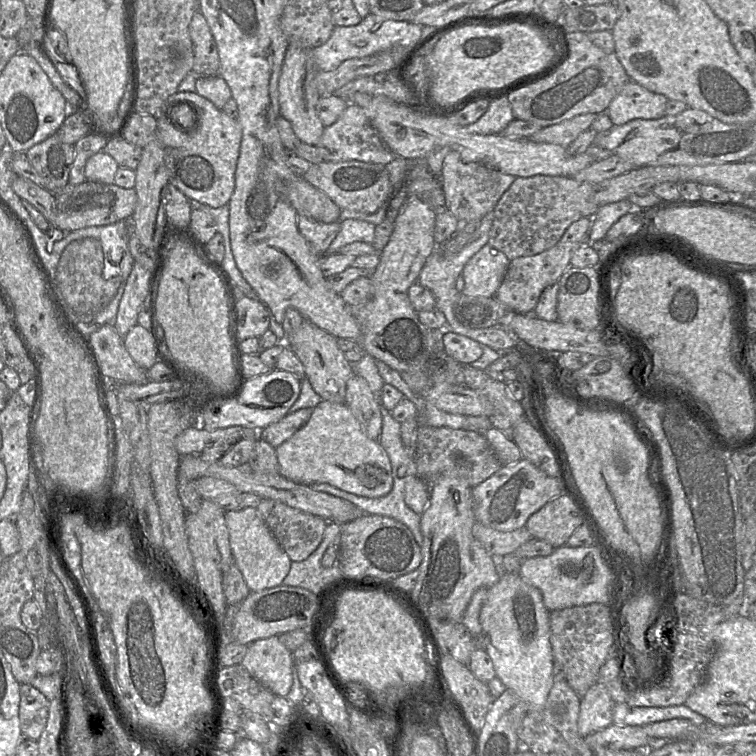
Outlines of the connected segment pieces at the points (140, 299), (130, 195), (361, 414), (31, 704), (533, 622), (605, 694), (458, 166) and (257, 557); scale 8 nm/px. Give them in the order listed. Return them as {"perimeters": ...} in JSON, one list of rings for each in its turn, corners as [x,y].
{"perimeters":[[[[134,262],[133,269],[126,280],[124,293],[113,323],[122,337],[138,324],[138,314],[148,296],[149,271],[141,264]]],[[[85,181],[77,185],[69,183],[60,191],[50,191],[54,194],[53,223],[63,232],[71,232],[91,226],[105,226],[120,220],[129,220],[135,211],[137,194],[134,189],[125,189],[113,184]]],[[[353,373],[346,385],[345,404],[360,423],[363,432],[378,440],[382,429],[380,405],[367,382]]],[[[20,684],[19,720],[22,734],[38,741],[47,723],[50,701],[37,688]]],[[[503,573],[499,581],[487,590],[487,599],[480,612],[480,624],[485,637],[485,651],[492,660],[496,677],[507,689],[527,702],[531,710],[542,710],[554,683],[554,657],[550,643],[549,610],[544,605],[540,590],[526,583],[519,573]]],[[[596,683],[591,686],[581,697],[577,722],[579,733],[586,737],[610,726],[614,704],[605,685]]],[[[451,150],[444,158],[441,184],[449,211],[460,221],[479,221],[494,210],[497,202],[512,185],[516,177],[479,162],[464,162],[457,150]]],[[[256,508],[225,511],[225,523],[234,562],[243,575],[250,592],[282,585],[292,561],[278,544]]]]}

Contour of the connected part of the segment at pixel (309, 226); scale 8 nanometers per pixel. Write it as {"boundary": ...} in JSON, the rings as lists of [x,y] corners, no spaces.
{"boundary":[[[298,215],[297,226],[312,251],[315,254],[325,255],[340,231],[341,222],[323,223]]]}

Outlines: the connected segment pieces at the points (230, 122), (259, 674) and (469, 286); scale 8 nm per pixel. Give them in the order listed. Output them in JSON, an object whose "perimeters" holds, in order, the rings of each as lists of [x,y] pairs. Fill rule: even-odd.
{"perimeters":[[[[177,91],[163,104],[161,116],[157,118],[156,137],[165,152],[169,182],[198,203],[213,208],[229,203],[235,189],[242,140],[237,118],[229,117],[196,92]]],[[[277,636],[251,643],[241,665],[275,696],[288,695],[293,684],[293,655]]],[[[487,243],[465,264],[461,273],[465,283],[462,293],[475,297],[495,296],[496,291],[504,279],[509,263],[510,260],[503,252]]]]}

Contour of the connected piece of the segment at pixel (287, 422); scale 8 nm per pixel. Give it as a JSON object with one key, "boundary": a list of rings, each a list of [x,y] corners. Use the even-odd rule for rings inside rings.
{"boundary":[[[302,408],[294,413],[288,413],[279,421],[260,430],[259,438],[276,449],[309,420],[312,411],[311,408]]]}

